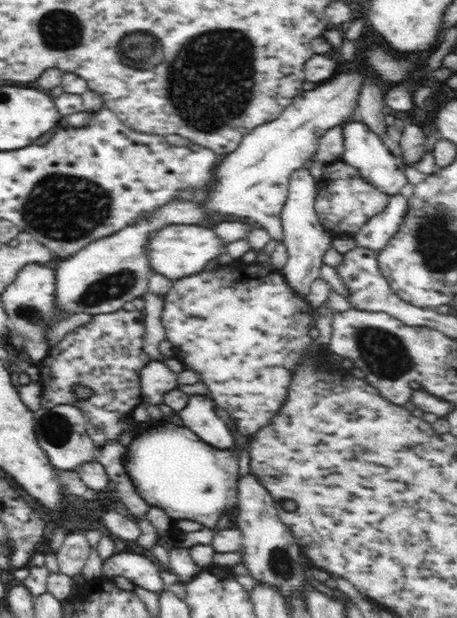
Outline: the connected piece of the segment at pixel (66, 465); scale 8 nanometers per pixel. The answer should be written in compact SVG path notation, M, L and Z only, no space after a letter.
M61 404L52 408L42 407L33 412L35 434L38 444L46 451L47 458L56 469L75 470L85 462L94 462L97 445L87 430L86 417L82 410L70 404Z

